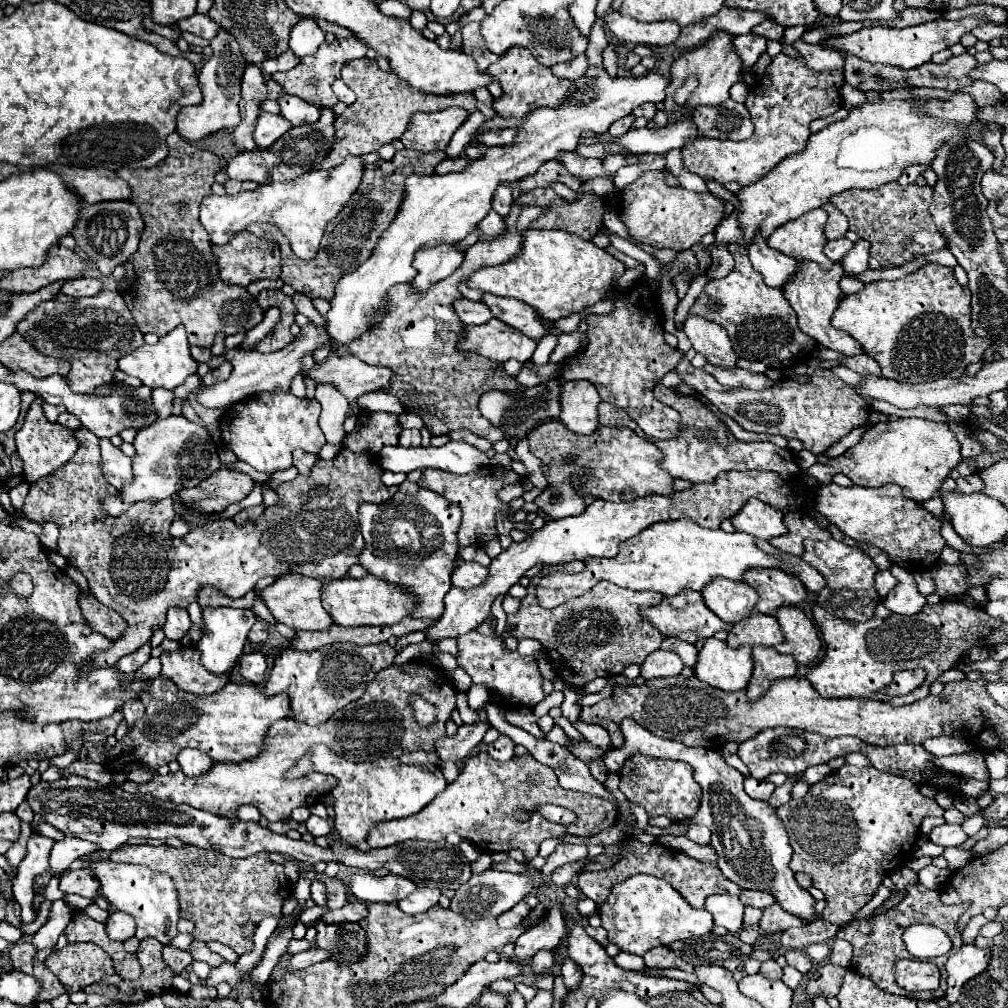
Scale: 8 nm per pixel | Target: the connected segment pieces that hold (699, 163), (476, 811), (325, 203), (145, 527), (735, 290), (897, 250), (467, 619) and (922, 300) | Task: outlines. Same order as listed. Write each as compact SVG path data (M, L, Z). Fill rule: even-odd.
M779 53L769 63L767 71L749 89L745 107L751 113L755 131L745 141L721 141L721 139L695 139L683 147L683 163L689 171L695 171L703 179L715 179L719 183L737 181L751 185L765 177L785 157L801 153L811 135L809 123L819 117L835 113L843 105L841 87L845 85L841 71L811 71L803 57L789 57Z
M477 753L465 761L465 767L459 777L449 783L447 789L439 793L427 807L423 807L423 811L405 819L377 823L371 829L367 843L377 849L391 847L409 839L443 841L449 833L459 833L463 839L471 841L481 851L489 849L507 852L511 849L521 849L529 861L539 853L539 843L549 837L559 837L563 833L593 837L605 829L611 829L617 819L619 815L615 803L603 797L591 797L579 791L563 789L557 783L555 771L539 763L531 753L525 753L521 757L515 755L505 763L491 759L489 753ZM537 803L555 803L573 809L579 821L575 825L541 825L541 817L535 811ZM517 809L525 809L533 815L529 815L527 821L519 821L515 817Z
M347 157L339 167L309 171L295 181L259 185L255 191L243 191L239 195L207 195L201 201L203 227L213 245L223 245L231 235L247 229L251 223L273 223L289 239L291 251L299 259L313 259L319 251L325 225L343 209L349 197L357 191L363 175L363 163L359 157Z
M86 428L75 430L75 437L93 438L80 440L92 444L80 443L80 450L71 461L31 485L23 513L37 523L53 521L59 525L59 553L69 559L71 567L87 577L93 595L103 605L115 609L129 625L111 649L95 655L93 667L115 665L123 655L137 651L151 637L155 627L163 627L167 609L171 605L187 607L195 601L197 589L203 583L221 589L229 597L243 597L257 585L257 579L265 575L281 577L295 571L319 579L347 577L349 567L359 563L357 559L365 547L357 521L359 505L385 503L397 493L397 489L381 483L383 469L367 461L371 457L351 453L343 447L335 459L319 459L309 479L297 475L293 481L281 483L277 487L279 505L267 507L259 521L237 527L233 519L221 519L191 531L183 539L175 539L169 535L169 525L175 515L171 509L165 511L165 501L157 505L149 501L133 503L129 511L119 517L101 511L99 497L117 493L111 493L111 485L103 477L99 439ZM317 483L329 487L327 495L313 497L305 503L301 497Z
M729 243L727 249L735 259L733 271L723 279L711 279L693 303L691 313L699 313L705 319L725 327L733 351L739 357L761 361L775 369L807 363L813 357L811 353L815 351L817 343L799 329L797 315L783 297L783 289L767 287L767 283L763 283L763 275L751 267L747 249L737 243Z
M897 181L885 183L877 189L851 189L831 197L831 203L847 215L849 229L857 231L863 239L871 243L871 257L869 267L899 267L913 261L919 255L929 255L935 251L945 249L945 239L937 231L929 205L933 199L933 187L929 185L899 185Z
M741 471L741 473L721 473L713 483L703 483L703 485L695 485L691 489L685 489L685 491L677 491L673 493L671 497L661 497L661 495L647 495L647 497L639 497L635 501L629 501L629 503L611 503L611 501L603 501L603 499L595 499L587 509L585 513L577 515L577 517L565 517L565 519L559 519L559 521L549 521L545 523L539 531L535 531L529 539L521 541L521 543L511 543L509 549L505 549L501 555L497 555L491 565L489 565L489 577L479 585L479 587L471 587L471 589L459 589L459 587L451 587L451 591L445 595L445 613L441 615L441 619L427 631L427 639L431 641L437 641L441 637L457 637L461 633L467 633L475 627L479 627L483 623L483 619L489 615L491 611L491 603L507 593L521 577L527 569L535 567L537 563L543 563L543 565L557 565L557 563L569 563L569 561L575 561L575 559L585 559L585 557L615 557L619 553L619 543L641 533L643 529L647 529L649 525L653 523L659 523L659 521L669 521L669 519L681 519L681 517L687 517L687 519L693 519L697 525L703 525L703 527L709 527L709 529L719 529L721 521L725 519L731 519L733 515L737 515L743 505L751 499L751 497L757 497L765 503L769 503L771 507L783 511L783 513L807 513L807 515L813 515L815 513L815 491L817 491L817 485L807 485L803 477L789 477L789 479L781 479L777 473L773 471Z
M927 263L903 279L871 281L859 293L843 297L833 313L831 325L847 331L855 341L859 341L863 351L879 363L883 377L905 383L927 383L939 377L959 377L965 373L969 363L981 361L985 349L991 345L989 339L975 335L971 329L969 299L969 289L963 289L957 283L953 269L939 263Z

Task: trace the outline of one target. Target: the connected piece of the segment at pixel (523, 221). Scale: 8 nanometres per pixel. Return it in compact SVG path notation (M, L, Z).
M525 207L525 209L521 211L521 215L519 215L519 221L517 221L519 231L525 231L535 217L539 217L539 207Z

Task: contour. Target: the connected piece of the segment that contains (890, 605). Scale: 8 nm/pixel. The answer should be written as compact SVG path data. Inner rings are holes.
M897 565L891 567L891 573L899 583L883 599L883 605L889 611L899 613L899 615L915 615L927 603L927 599L925 599L925 595L919 593L913 573L909 573L909 571L905 571L903 567L897 567Z

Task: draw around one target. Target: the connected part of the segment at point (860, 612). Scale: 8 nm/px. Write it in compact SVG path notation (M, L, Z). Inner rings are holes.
M833 537L827 541L807 539L803 545L805 553L801 559L807 561L811 567L815 567L827 581L827 585L817 593L817 603L839 619L869 621L873 617L877 603L881 601L881 597L875 593L875 583L873 583L873 577L879 569L875 567L871 557L865 551L849 547Z

